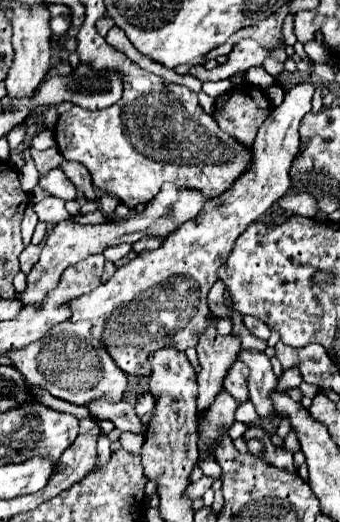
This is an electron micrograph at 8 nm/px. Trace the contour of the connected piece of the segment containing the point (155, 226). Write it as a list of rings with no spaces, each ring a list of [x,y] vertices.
[[[164,183],[162,191],[146,205],[146,209],[142,213],[136,213],[128,219],[120,219],[114,223],[106,223],[106,225],[80,225],[76,221],[60,221],[48,235],[40,259],[38,263],[32,267],[32,271],[28,273],[28,281],[26,281],[26,289],[18,295],[18,299],[24,305],[36,305],[42,307],[42,301],[46,299],[48,291],[52,291],[58,285],[58,279],[62,277],[64,269],[86,259],[88,255],[96,255],[102,253],[108,247],[120,245],[120,243],[136,243],[142,237],[158,237],[158,239],[166,239],[166,235],[172,235],[174,229],[178,229],[182,223],[186,221],[196,221],[198,213],[202,211],[202,207],[206,205],[206,195],[202,195],[200,191],[190,191],[190,189],[182,189],[182,187],[174,187],[172,183]]]

